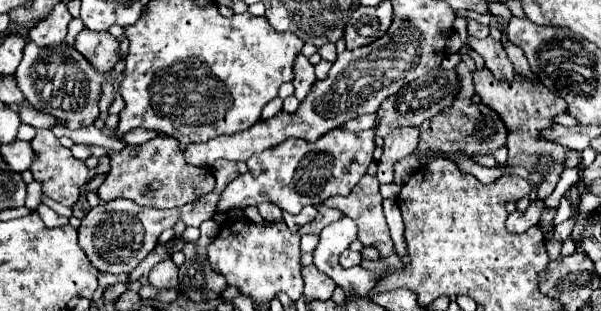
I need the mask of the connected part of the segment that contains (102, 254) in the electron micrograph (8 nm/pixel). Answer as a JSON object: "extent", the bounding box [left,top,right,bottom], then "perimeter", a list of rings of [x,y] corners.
{"extent":[79,186,221,272],"perimeter":[[[217,186],[209,196],[195,200],[193,204],[185,204],[185,208],[177,210],[155,210],[141,208],[133,200],[113,200],[99,204],[87,212],[79,226],[79,244],[89,256],[91,264],[103,272],[133,272],[137,264],[157,246],[157,238],[165,228],[175,226],[175,222],[183,220],[187,226],[199,226],[203,220],[213,218],[213,208],[217,206],[217,196],[221,196],[221,186]]]}

